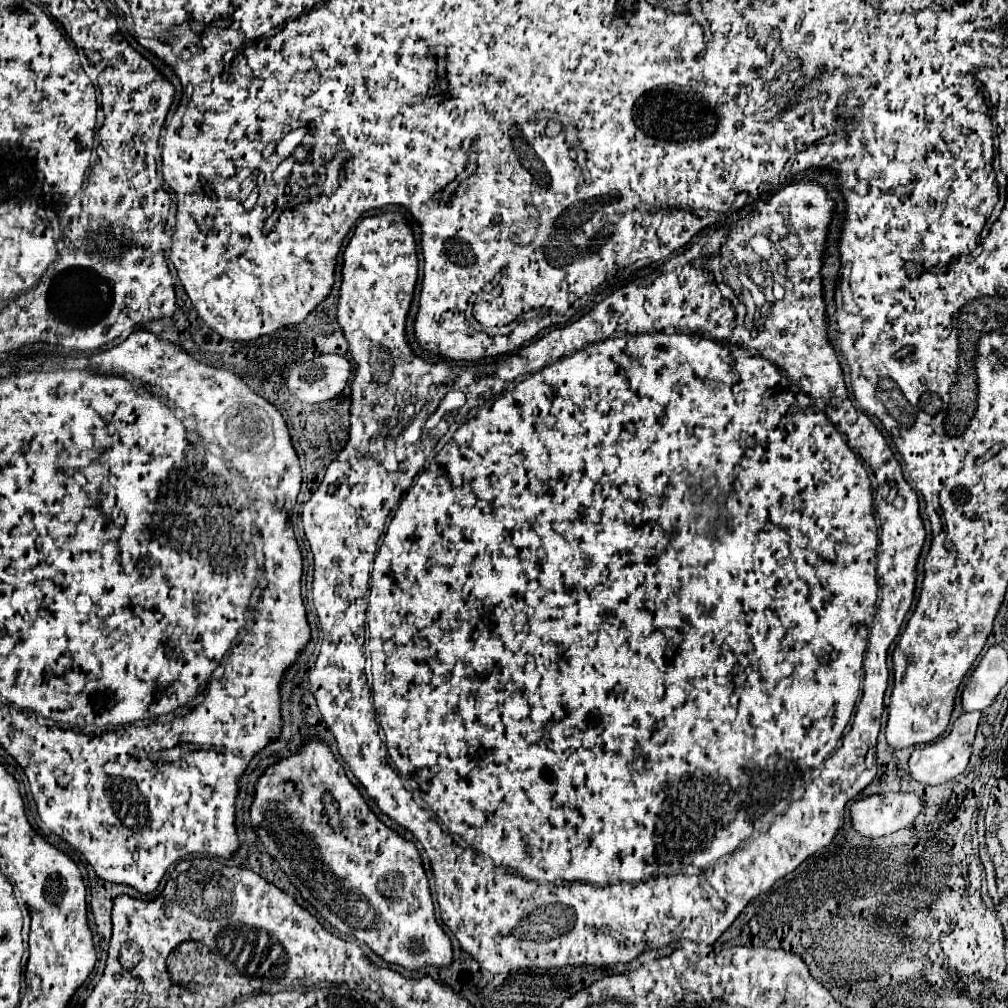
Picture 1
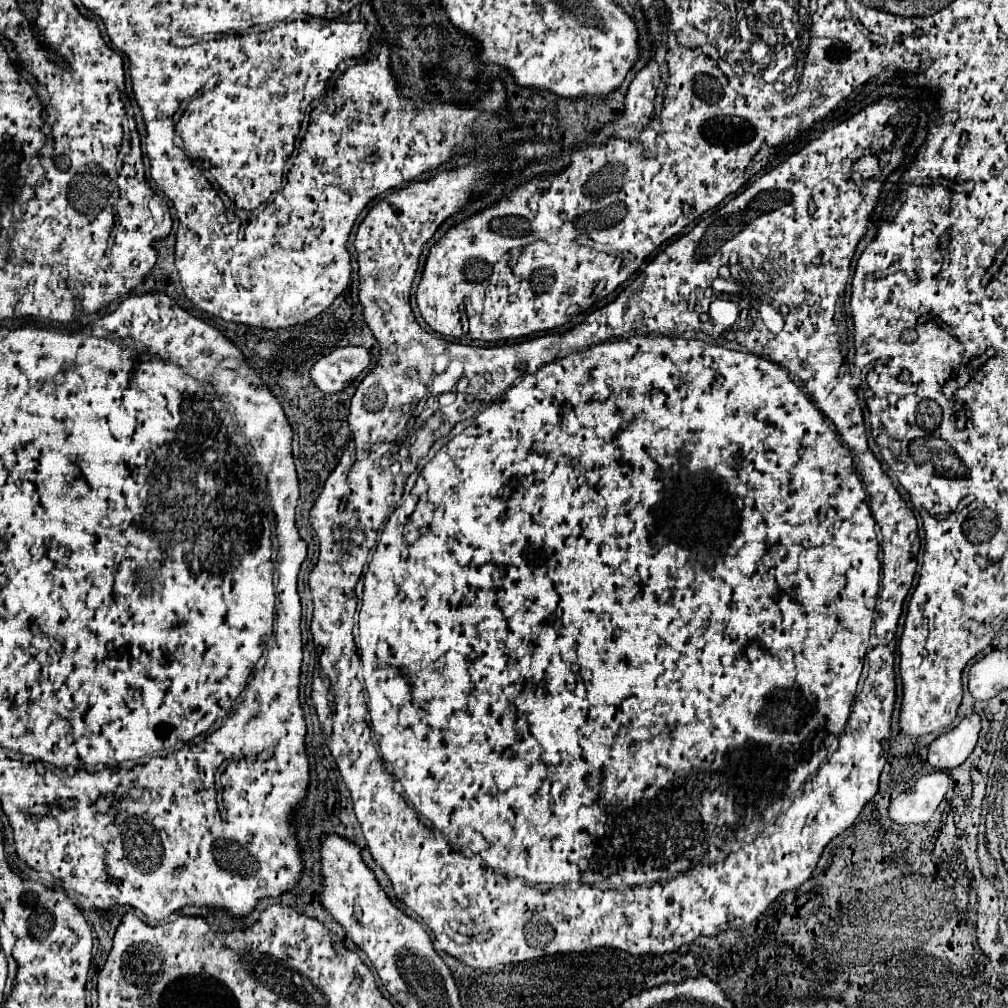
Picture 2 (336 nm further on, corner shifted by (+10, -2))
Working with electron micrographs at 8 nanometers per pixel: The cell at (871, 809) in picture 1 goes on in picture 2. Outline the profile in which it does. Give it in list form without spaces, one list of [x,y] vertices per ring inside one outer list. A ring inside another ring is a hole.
[[[934,771],[924,775],[916,781],[914,787],[900,793],[890,803],[890,817],[900,825],[910,823],[926,823],[940,801],[944,799],[946,791],[950,789],[950,775],[944,771]]]

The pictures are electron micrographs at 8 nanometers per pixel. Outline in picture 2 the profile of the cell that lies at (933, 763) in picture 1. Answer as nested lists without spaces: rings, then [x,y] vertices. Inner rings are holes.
[[[972,713],[960,721],[958,727],[940,735],[928,749],[928,763],[938,771],[950,771],[962,765],[974,751],[978,733],[982,729],[980,715]]]

